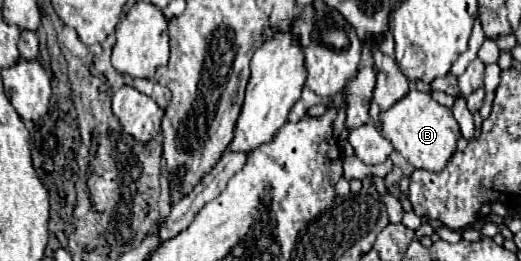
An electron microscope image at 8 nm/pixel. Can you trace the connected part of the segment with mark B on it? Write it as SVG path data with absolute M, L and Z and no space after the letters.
M411 85L409 93L397 101L391 109L379 113L381 121L381 133L395 151L399 151L415 169L425 169L425 171L441 171L449 157L453 155L457 147L457 139L461 135L459 125L455 123L455 117L451 115L451 109L439 105L429 93L421 93Z

